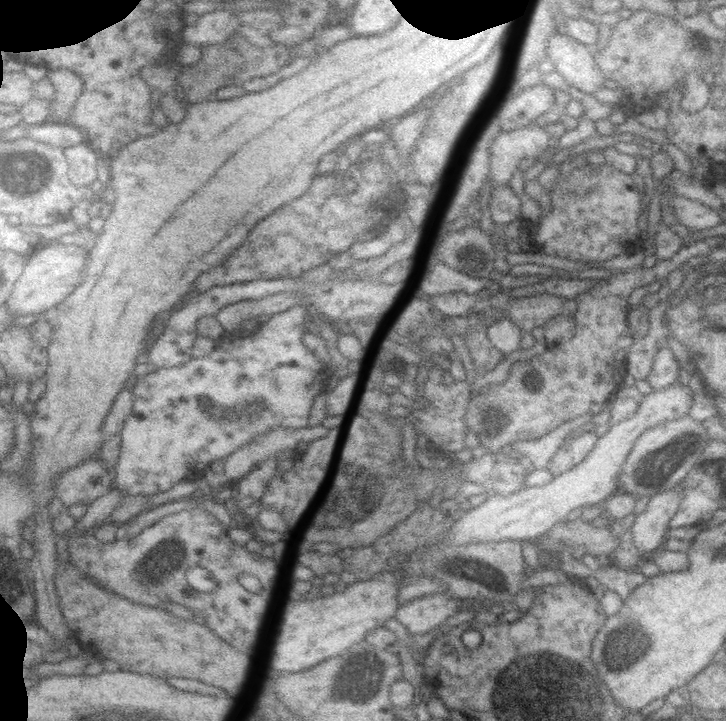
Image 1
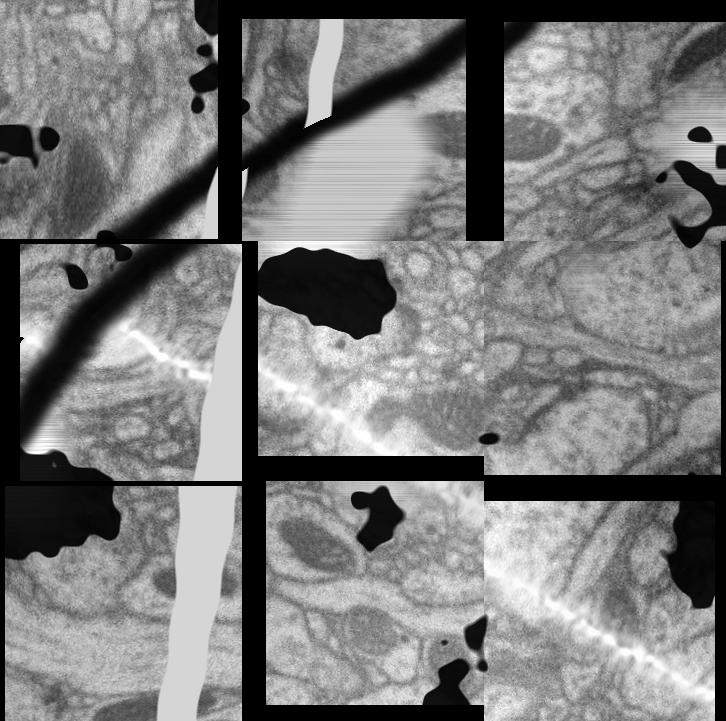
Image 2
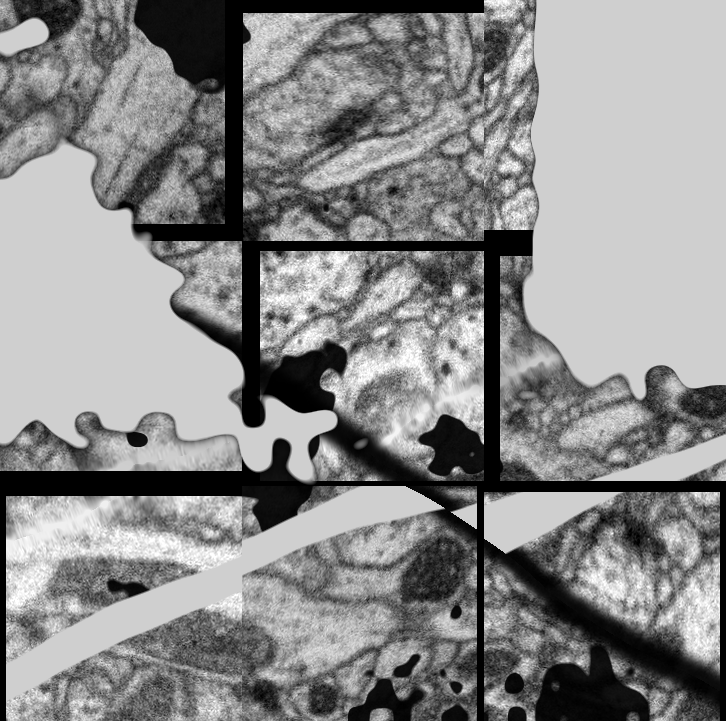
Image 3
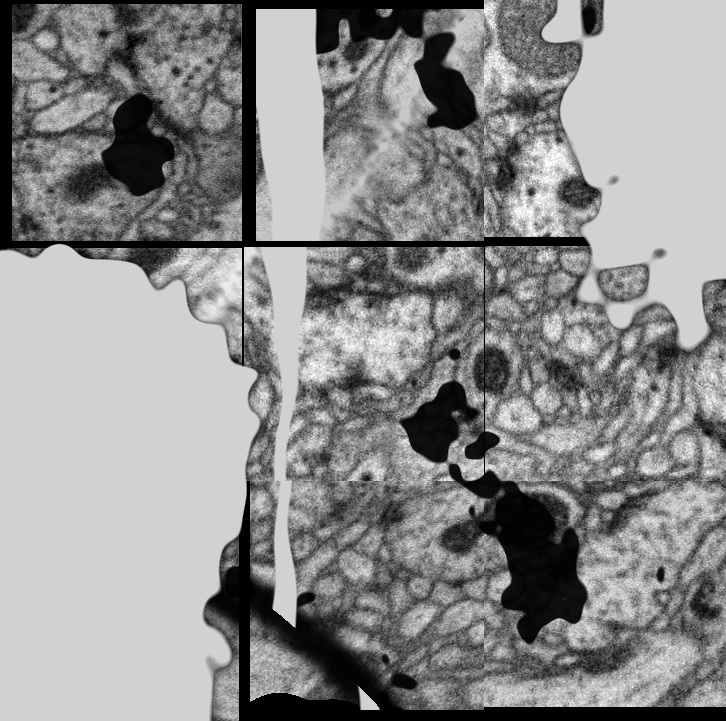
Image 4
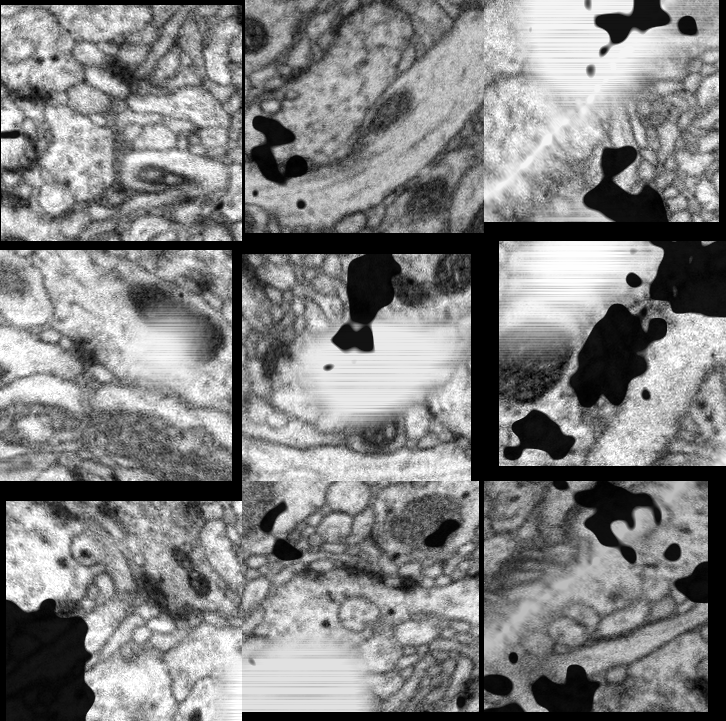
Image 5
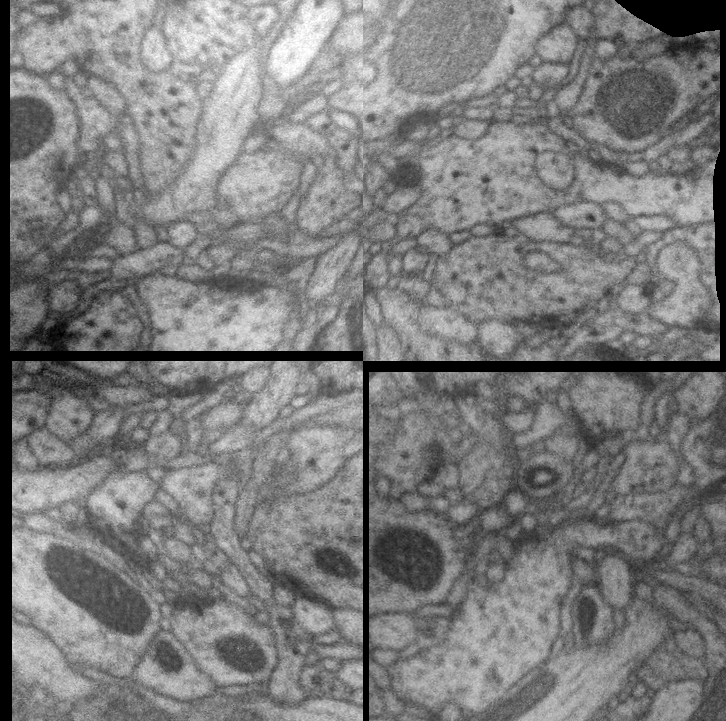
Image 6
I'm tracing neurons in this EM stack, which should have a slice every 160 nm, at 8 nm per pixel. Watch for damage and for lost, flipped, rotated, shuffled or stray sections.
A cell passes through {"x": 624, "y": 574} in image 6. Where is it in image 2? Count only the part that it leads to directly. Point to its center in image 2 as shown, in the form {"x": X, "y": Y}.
{"x": 651, "y": 552}

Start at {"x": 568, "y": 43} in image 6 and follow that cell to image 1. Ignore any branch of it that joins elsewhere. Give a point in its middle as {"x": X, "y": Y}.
{"x": 573, "y": 60}

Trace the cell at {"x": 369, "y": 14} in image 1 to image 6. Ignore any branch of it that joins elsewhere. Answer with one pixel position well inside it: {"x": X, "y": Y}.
{"x": 314, "y": 20}

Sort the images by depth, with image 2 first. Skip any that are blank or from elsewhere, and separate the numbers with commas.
2, 4, 6, 5, 3, 1

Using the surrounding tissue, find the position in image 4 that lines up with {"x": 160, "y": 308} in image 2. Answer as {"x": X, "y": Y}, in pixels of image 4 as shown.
{"x": 271, "y": 402}

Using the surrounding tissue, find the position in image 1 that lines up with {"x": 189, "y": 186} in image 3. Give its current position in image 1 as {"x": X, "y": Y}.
{"x": 196, "y": 320}

